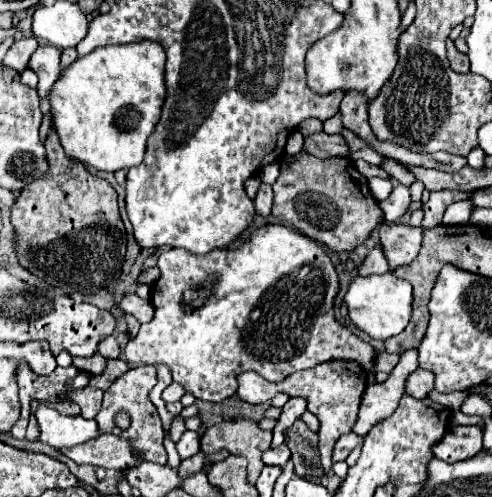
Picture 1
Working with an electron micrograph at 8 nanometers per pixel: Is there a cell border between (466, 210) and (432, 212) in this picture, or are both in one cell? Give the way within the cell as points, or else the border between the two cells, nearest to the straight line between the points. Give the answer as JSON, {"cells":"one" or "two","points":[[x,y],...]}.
{"cells":"two","points":[[441,225],[444,212],[446,211],[446,208],[450,206],[450,204],[469,199]]}

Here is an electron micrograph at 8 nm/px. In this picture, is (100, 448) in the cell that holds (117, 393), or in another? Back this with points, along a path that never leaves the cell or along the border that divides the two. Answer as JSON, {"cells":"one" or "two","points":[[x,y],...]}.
{"cells":"two","points":[[103,433],[112,433],[116,436],[120,435],[123,436],[125,439],[130,439],[133,446],[133,450]]}

